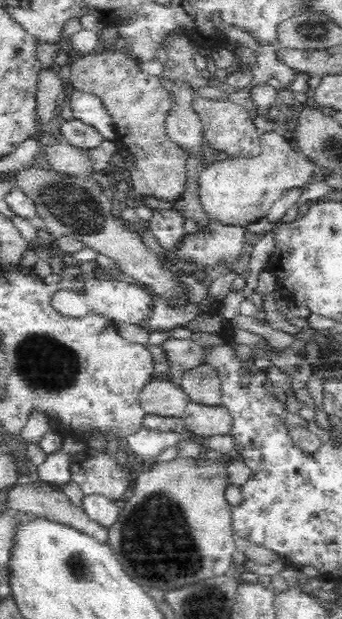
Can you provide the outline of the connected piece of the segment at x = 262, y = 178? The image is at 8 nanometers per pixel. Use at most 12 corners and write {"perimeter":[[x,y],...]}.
{"perimeter":[[281,129],[197,177],[205,213],[245,226],[319,165]]}

